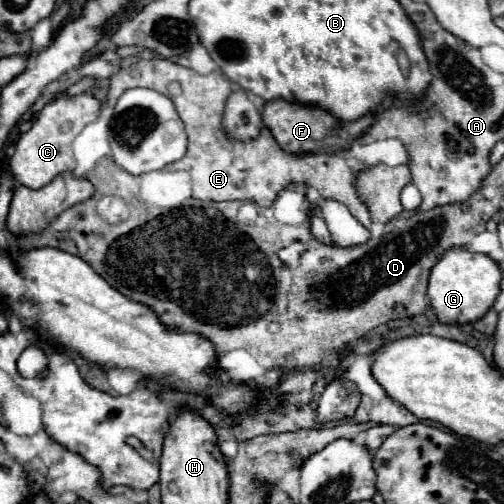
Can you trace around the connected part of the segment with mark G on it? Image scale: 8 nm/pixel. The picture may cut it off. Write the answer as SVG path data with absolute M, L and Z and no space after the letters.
M461 248L449 250L437 266L433 266L429 276L429 304L441 324L469 324L477 322L495 302L499 294L499 282L501 282L501 270L495 260L491 260L485 254L473 254Z

